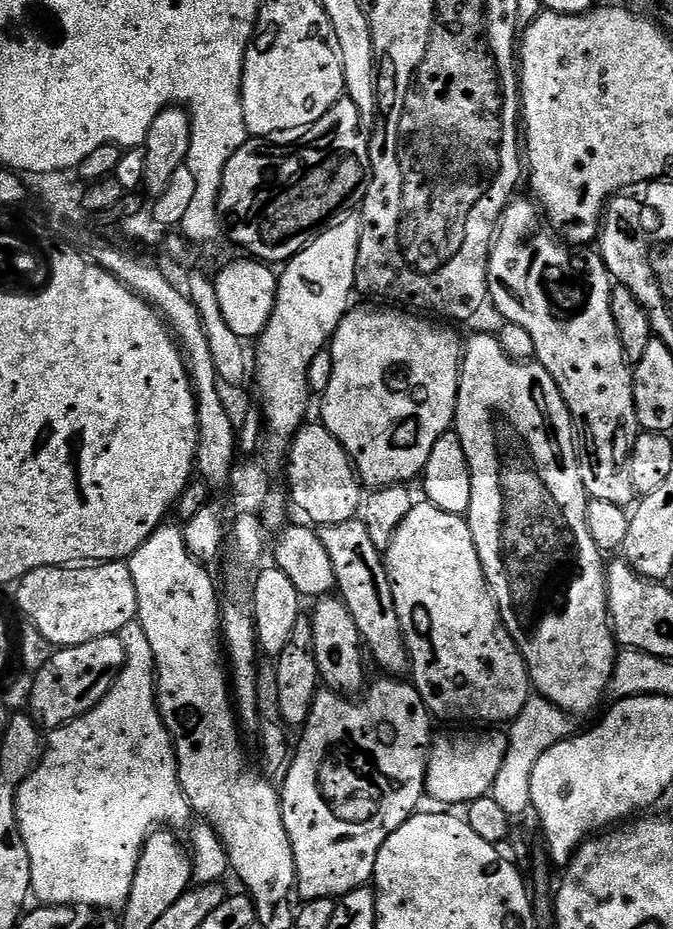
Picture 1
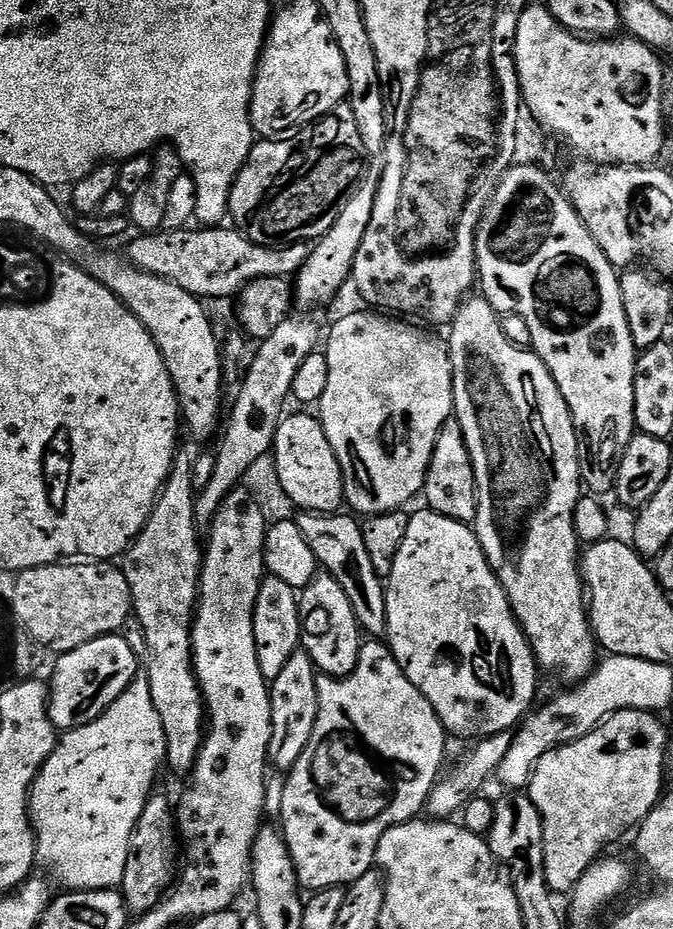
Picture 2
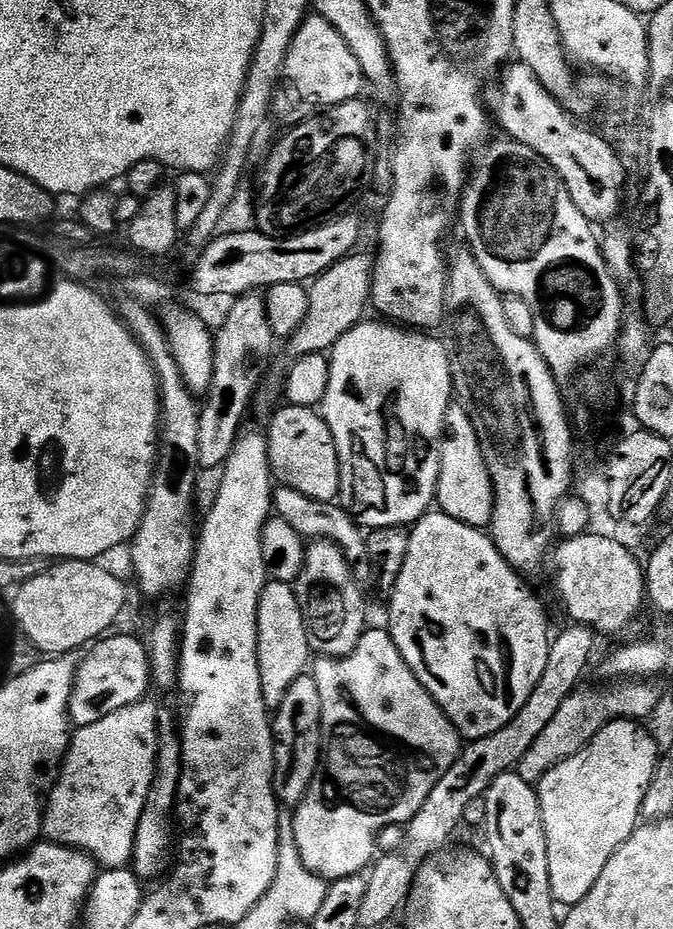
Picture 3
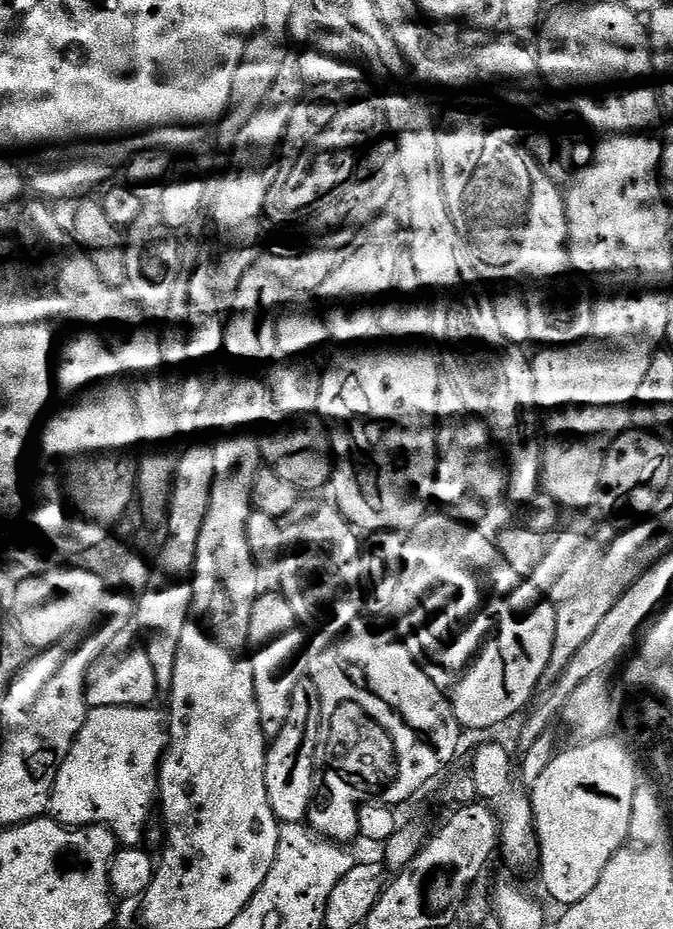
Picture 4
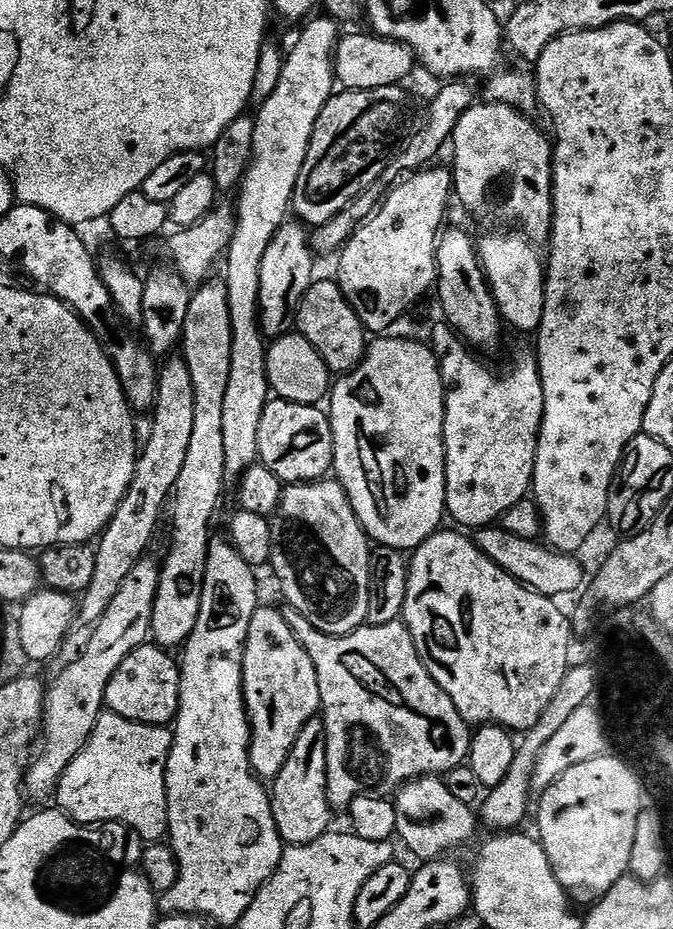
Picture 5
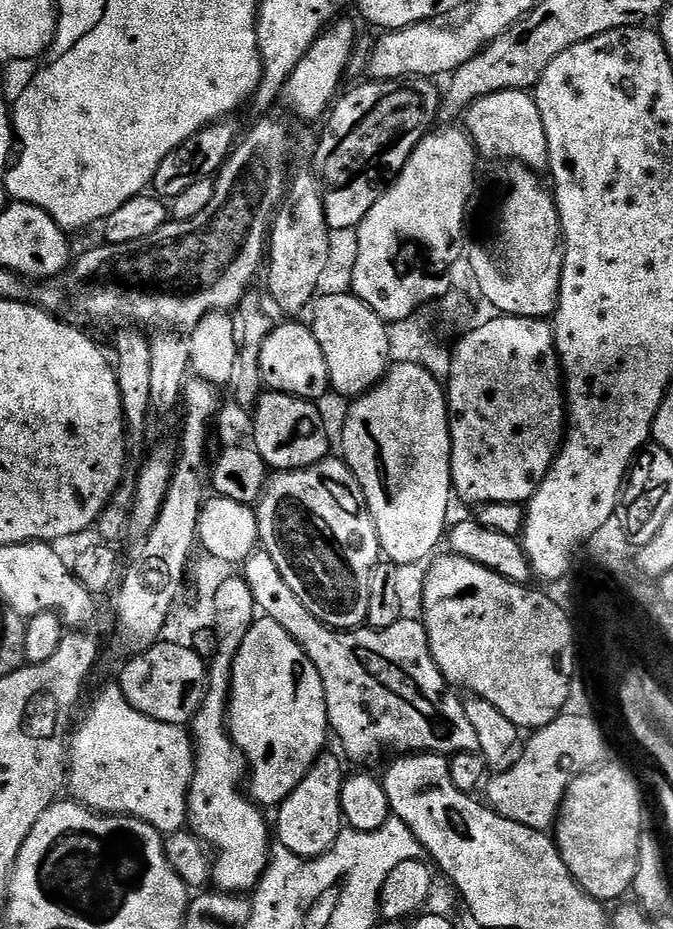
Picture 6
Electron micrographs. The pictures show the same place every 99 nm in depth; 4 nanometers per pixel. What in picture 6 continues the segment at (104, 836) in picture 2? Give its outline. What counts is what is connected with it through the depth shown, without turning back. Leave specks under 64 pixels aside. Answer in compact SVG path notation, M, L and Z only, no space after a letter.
M118 686L112 688L104 688L96 696L96 701L92 704L92 709L84 716L84 721L80 724L80 729L73 731L70 736L70 767L66 772L66 788L70 793L71 799L77 804L82 804L86 808L92 809L93 812L101 814L111 814L114 816L133 816L142 822L146 822L150 826L154 826L162 834L171 834L181 831L185 827L188 818L188 787L192 781L194 774L194 766L196 765L196 751L192 748L191 735L179 724L167 724L166 722L158 722L154 718L150 718L146 714L142 714L131 708L124 700Z

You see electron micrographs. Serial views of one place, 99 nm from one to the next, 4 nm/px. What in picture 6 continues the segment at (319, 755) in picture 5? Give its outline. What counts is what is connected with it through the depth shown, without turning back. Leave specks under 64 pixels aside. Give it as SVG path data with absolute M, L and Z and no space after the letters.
M322 754L313 762L312 769L305 774L302 782L298 782L298 786L294 791L278 806L277 812L280 813L276 816L276 824L274 820L275 839L282 846L286 846L286 850L290 850L296 856L311 858L330 851L342 830L340 796L343 793L346 771L344 772L343 766L340 765L341 757L339 755L337 755L338 757L328 755Z

